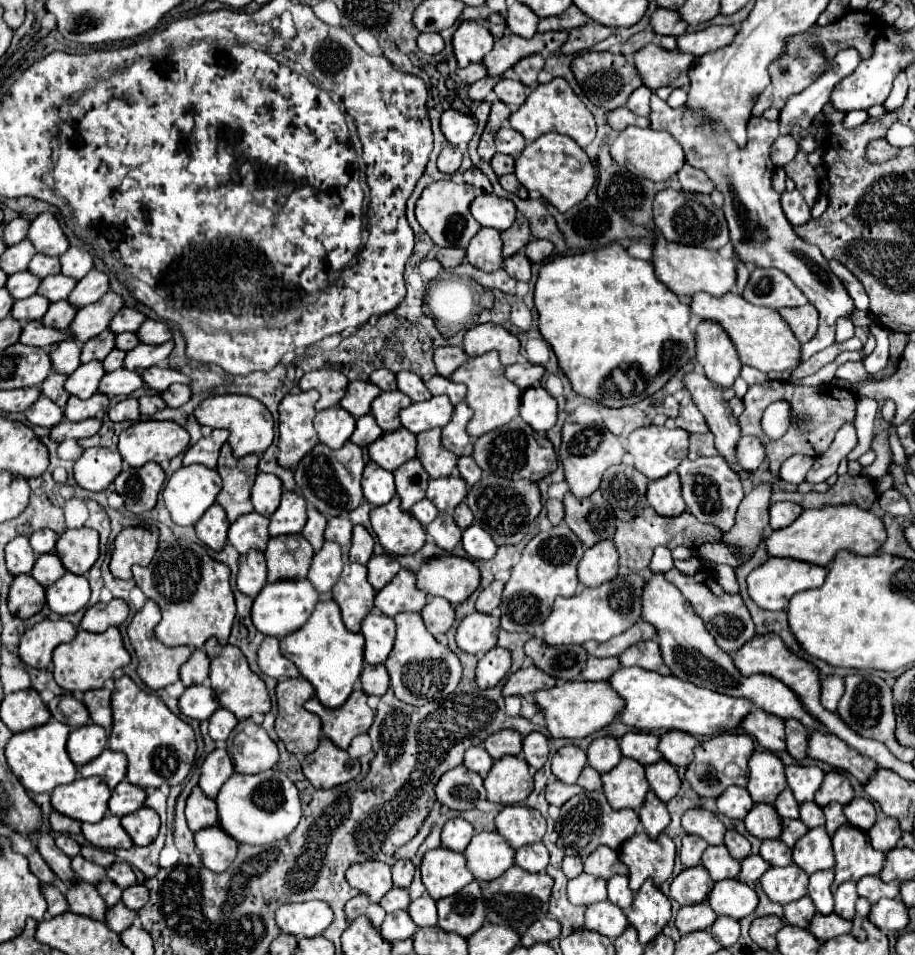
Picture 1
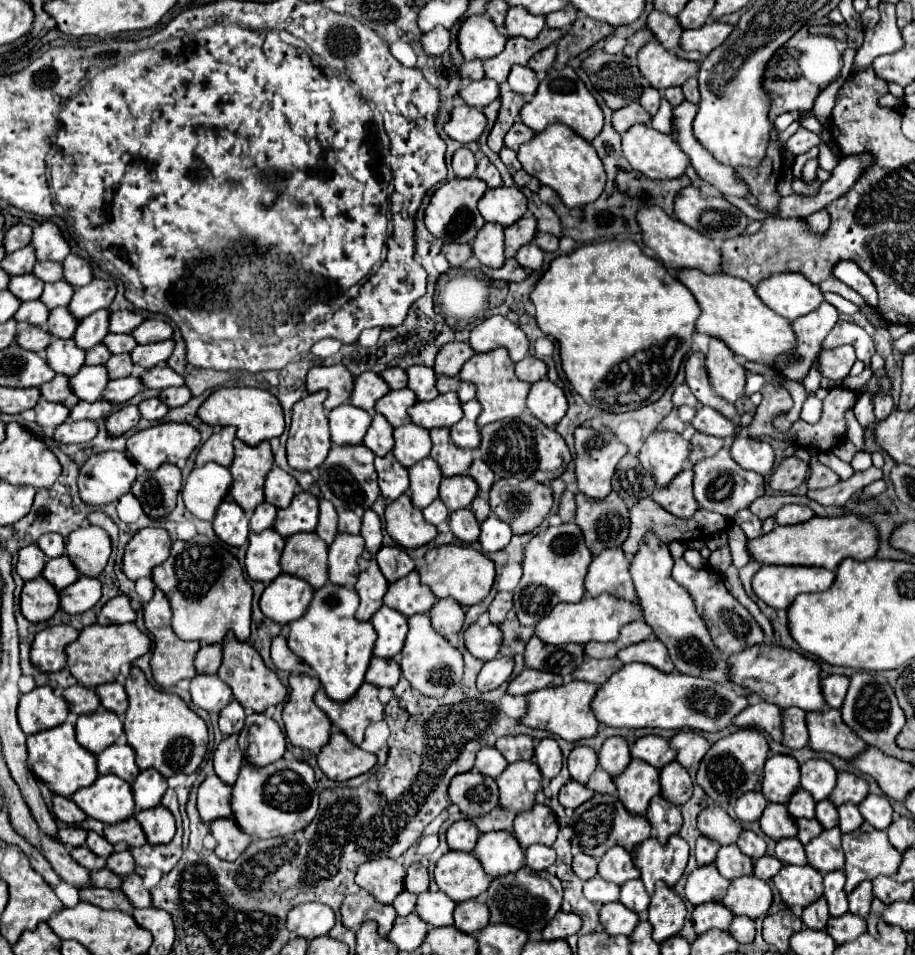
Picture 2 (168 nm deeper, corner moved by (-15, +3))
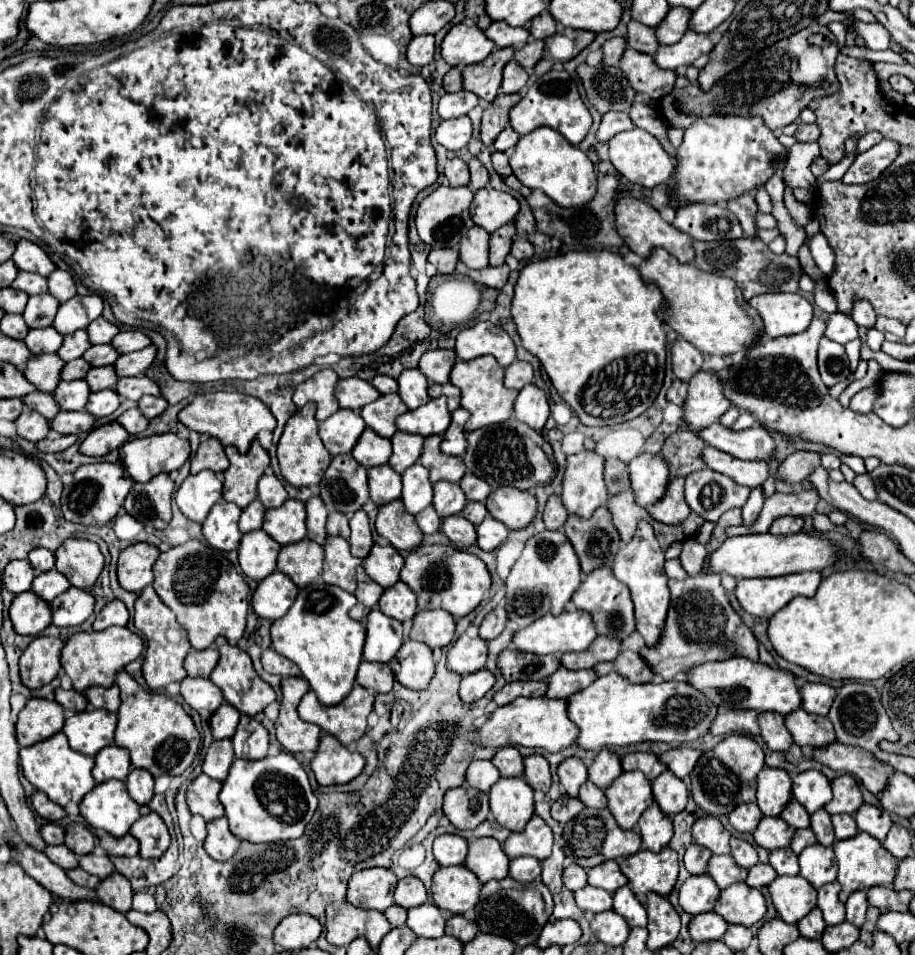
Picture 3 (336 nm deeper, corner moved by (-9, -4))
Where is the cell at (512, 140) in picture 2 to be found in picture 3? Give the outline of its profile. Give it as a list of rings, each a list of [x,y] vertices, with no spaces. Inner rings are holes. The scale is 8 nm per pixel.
[[[506,127],[500,135],[498,135],[498,139],[494,141],[494,149],[496,151],[502,151],[502,153],[510,153],[512,149],[514,149],[514,145],[518,143],[518,139],[520,139],[520,135],[512,129],[512,127]]]

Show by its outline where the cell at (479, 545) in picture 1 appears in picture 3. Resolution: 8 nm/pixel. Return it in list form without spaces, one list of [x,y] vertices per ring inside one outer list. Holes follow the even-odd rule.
[[[486,515],[486,519],[476,527],[476,531],[478,531],[478,547],[484,551],[496,549],[508,537],[506,525],[494,519],[492,515]]]

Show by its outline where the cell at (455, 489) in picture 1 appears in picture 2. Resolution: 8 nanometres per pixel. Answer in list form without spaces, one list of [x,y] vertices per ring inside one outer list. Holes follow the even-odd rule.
[[[468,474],[442,478],[440,500],[444,500],[444,504],[450,508],[450,512],[470,506],[470,502],[476,498],[476,494],[478,494],[478,484]]]

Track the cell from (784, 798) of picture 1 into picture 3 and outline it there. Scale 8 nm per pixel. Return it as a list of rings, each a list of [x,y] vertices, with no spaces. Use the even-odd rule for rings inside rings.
[[[792,799],[792,801],[786,805],[786,809],[782,811],[780,817],[782,817],[790,827],[794,827],[794,829],[810,827],[810,815],[808,815],[808,811],[806,811],[796,799]]]

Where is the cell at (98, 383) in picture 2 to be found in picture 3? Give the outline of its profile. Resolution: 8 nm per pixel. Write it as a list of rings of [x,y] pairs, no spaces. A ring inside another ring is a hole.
[[[84,379],[82,381],[62,381],[52,393],[54,401],[64,411],[82,411],[88,403],[88,395],[90,395],[90,387]]]

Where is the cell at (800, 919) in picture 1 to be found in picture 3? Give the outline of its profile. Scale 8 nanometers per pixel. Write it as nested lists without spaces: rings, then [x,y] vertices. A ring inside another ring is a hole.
[[[818,907],[814,911],[810,911],[810,915],[806,915],[802,919],[802,923],[798,923],[800,935],[806,939],[820,939],[824,927],[826,927],[826,923],[824,923],[822,911],[818,911]]]

